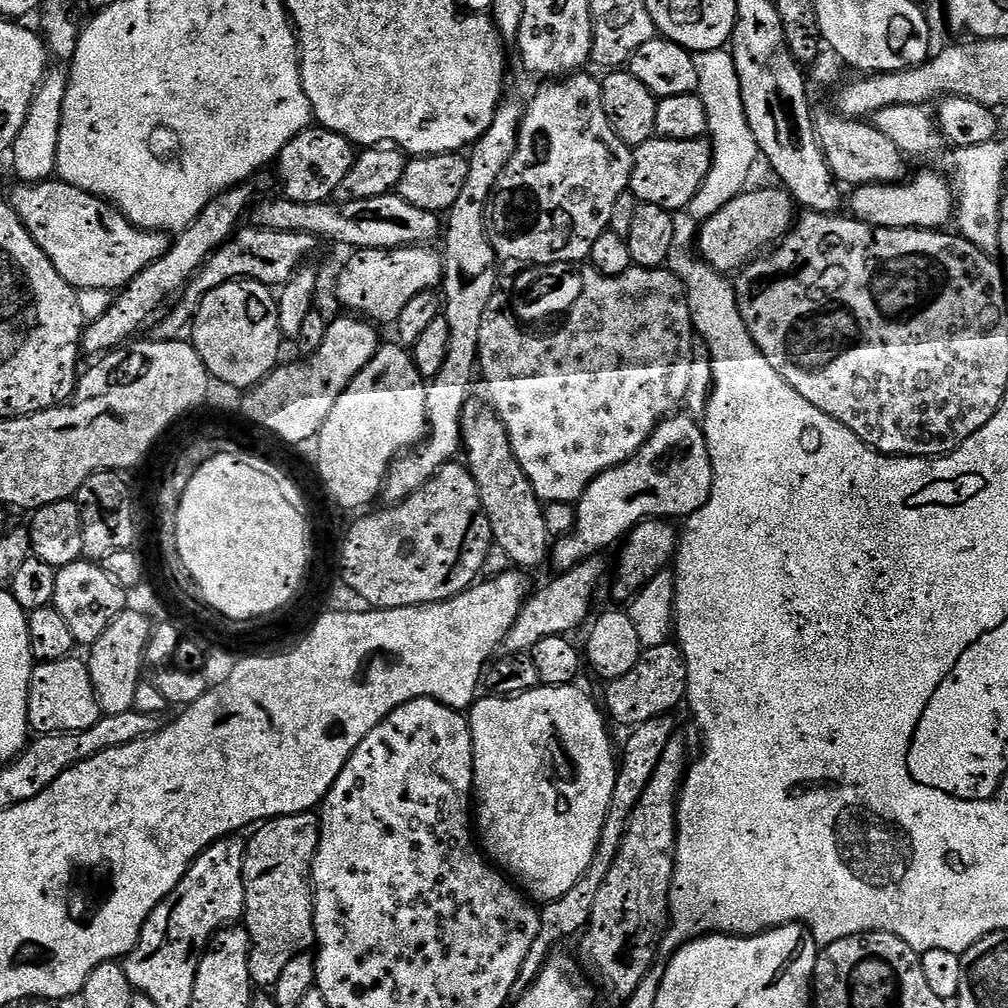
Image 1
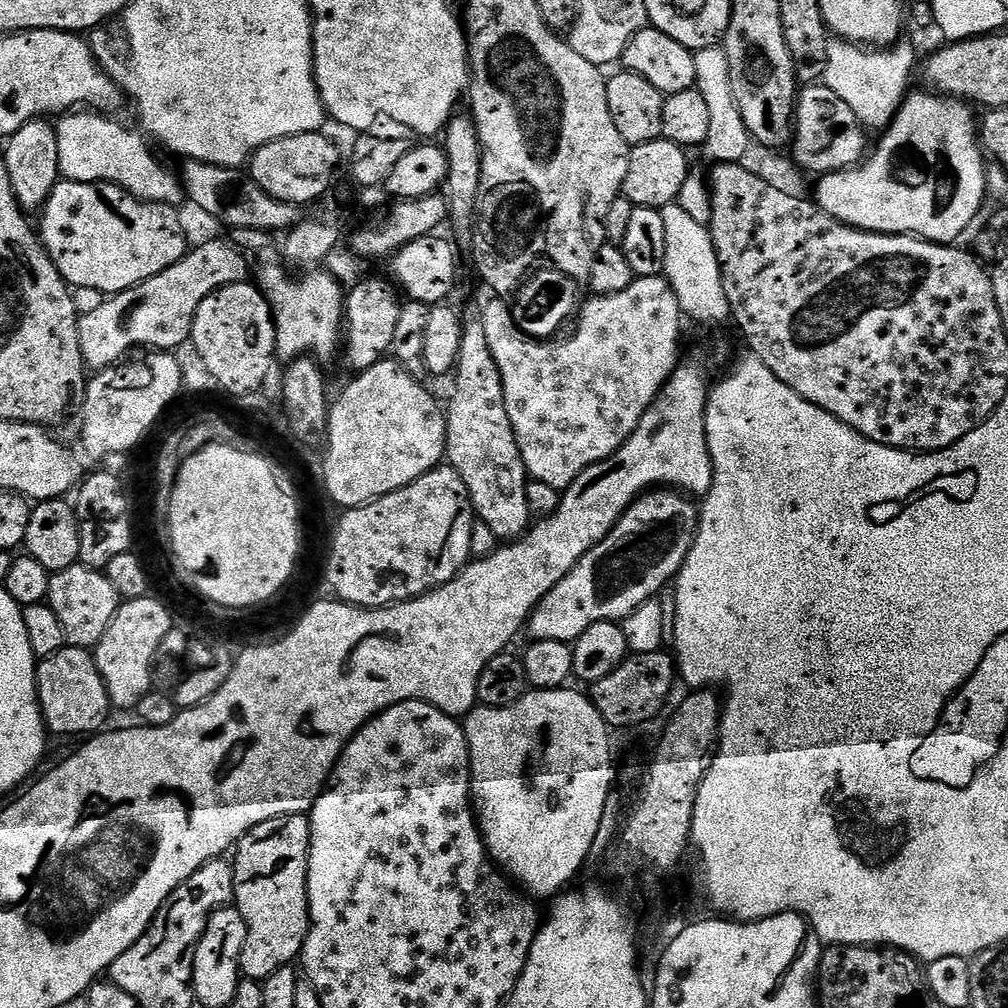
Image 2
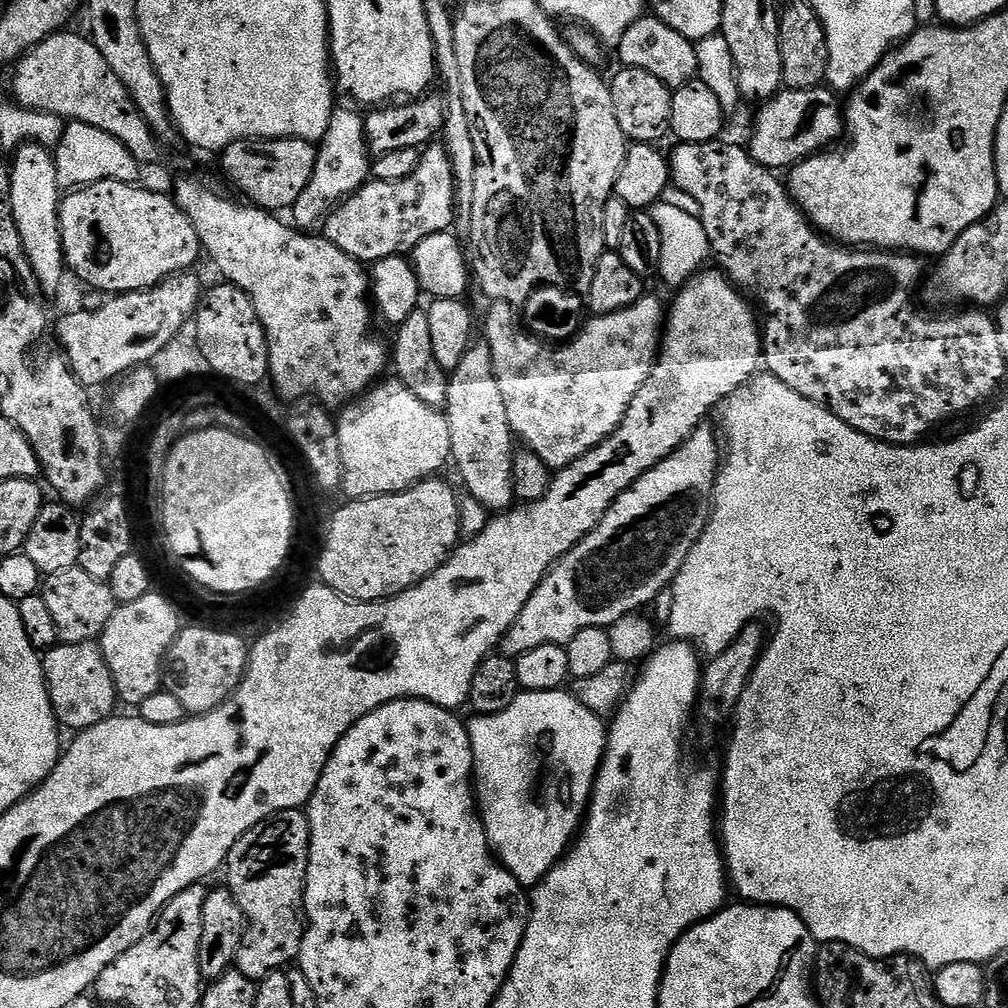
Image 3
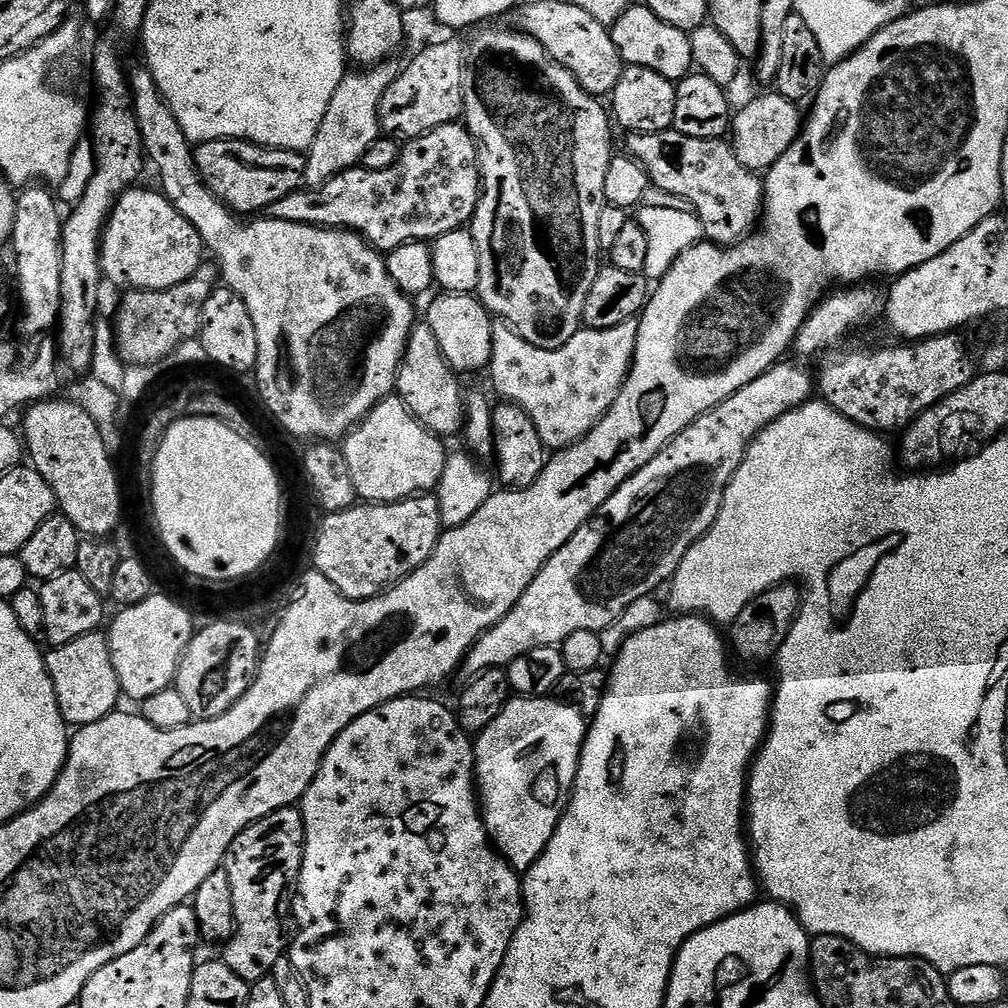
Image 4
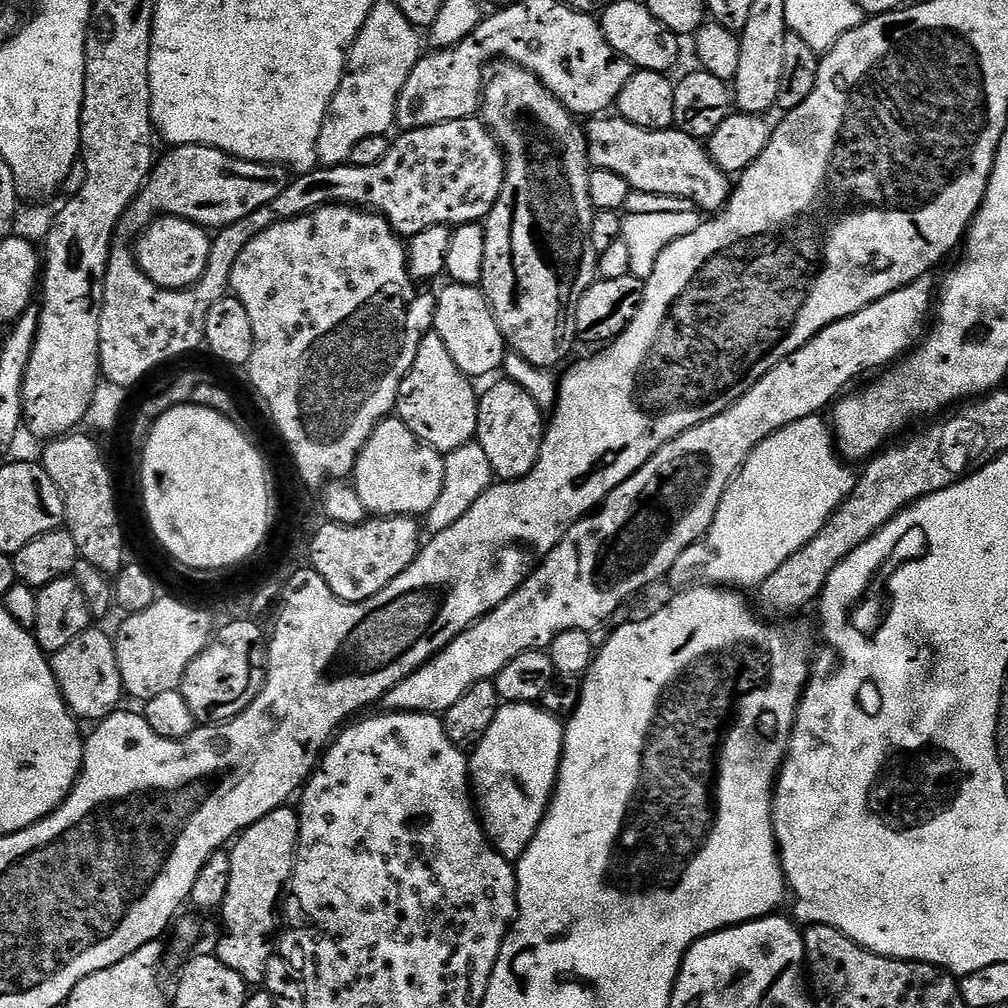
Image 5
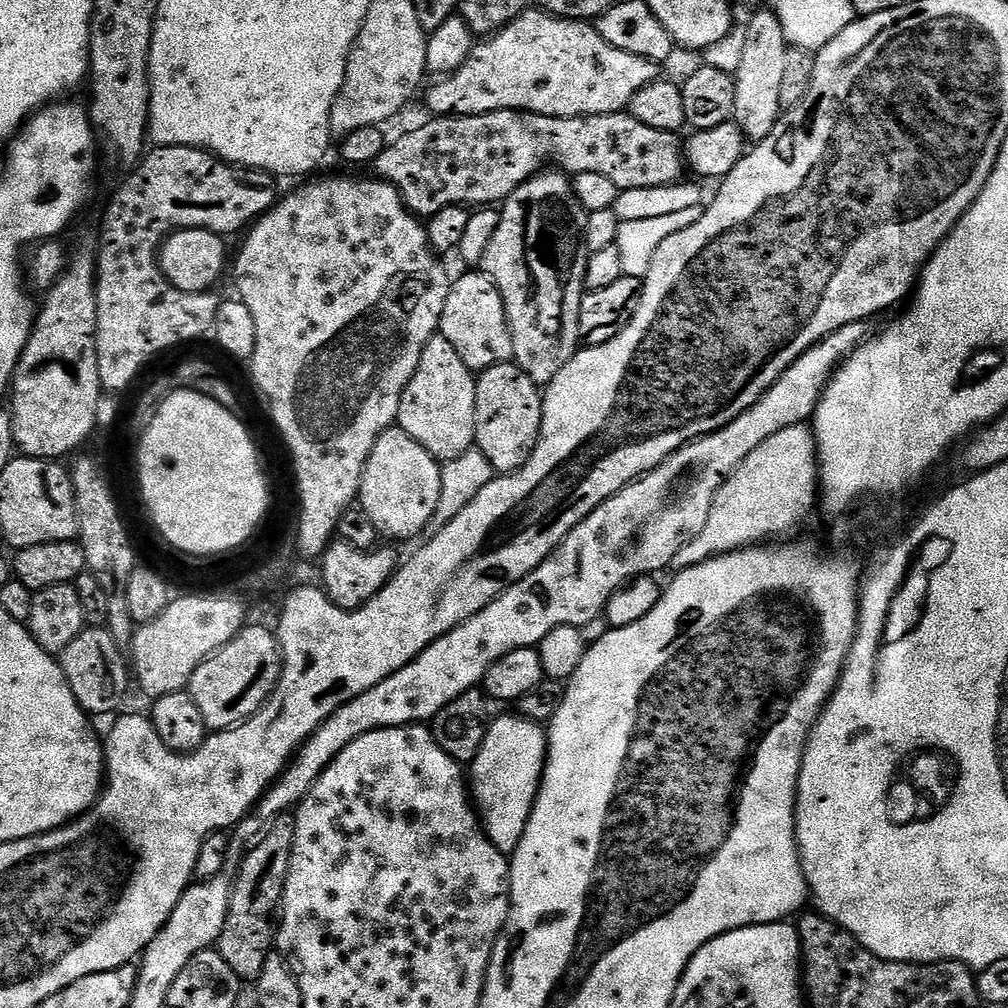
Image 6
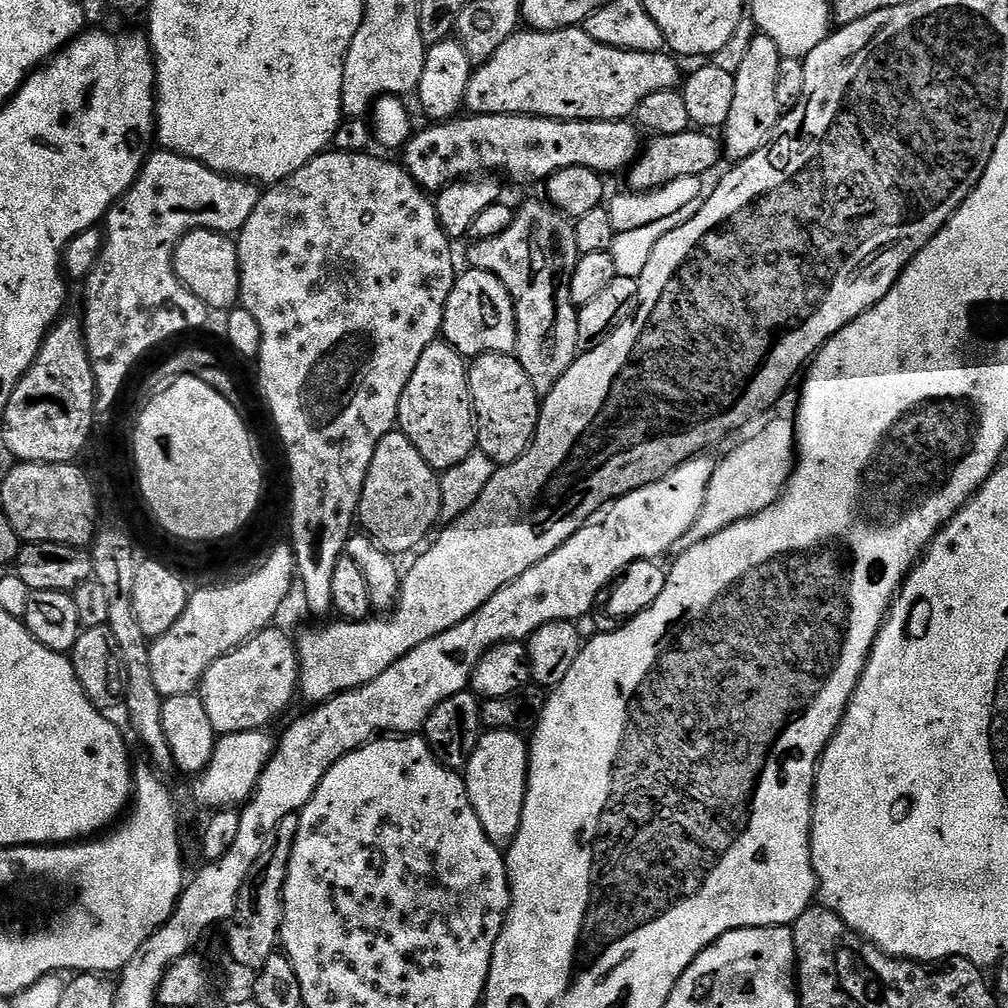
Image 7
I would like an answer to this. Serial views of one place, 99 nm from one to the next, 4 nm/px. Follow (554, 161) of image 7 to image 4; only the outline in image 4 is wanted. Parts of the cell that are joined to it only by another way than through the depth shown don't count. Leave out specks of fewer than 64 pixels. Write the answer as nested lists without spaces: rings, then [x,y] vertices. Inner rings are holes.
[[[457,122],[438,126],[438,130],[407,141],[400,149],[398,162],[386,170],[366,170],[357,166],[338,174],[321,188],[305,191],[304,200],[298,201],[296,208],[307,223],[357,232],[377,252],[387,254],[403,244],[434,242],[442,234],[459,232],[471,225],[481,187],[480,151],[476,148],[476,139],[463,123]],[[675,130],[638,132],[627,139],[627,151],[646,170],[651,187],[686,198],[711,243],[737,244],[757,227],[764,207],[764,181],[738,162],[731,143],[723,139],[686,138],[686,134]]]

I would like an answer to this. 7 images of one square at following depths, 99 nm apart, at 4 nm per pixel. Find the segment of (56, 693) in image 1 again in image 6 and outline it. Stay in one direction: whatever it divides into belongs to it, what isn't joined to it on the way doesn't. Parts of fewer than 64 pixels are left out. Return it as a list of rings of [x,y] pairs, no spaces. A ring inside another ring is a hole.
[[[85,627],[84,631],[78,634],[78,638],[74,638],[74,642],[70,642],[70,646],[66,646],[66,650],[59,653],[60,668],[64,671],[66,682],[74,694],[74,698],[85,712],[95,714],[95,712],[114,711],[119,706],[120,699],[123,698],[128,684],[130,688],[130,668],[126,663],[125,653],[123,656],[120,652],[123,652],[121,645],[116,643],[116,639],[109,634],[107,627]]]

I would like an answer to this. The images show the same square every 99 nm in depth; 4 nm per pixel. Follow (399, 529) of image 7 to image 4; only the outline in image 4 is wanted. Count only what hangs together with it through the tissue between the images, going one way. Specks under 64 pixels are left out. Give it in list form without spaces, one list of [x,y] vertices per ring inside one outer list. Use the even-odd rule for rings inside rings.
[[[399,395],[388,396],[348,433],[342,444],[346,462],[350,466],[350,475],[354,478],[354,490],[361,501],[373,504],[393,504],[399,500],[428,494],[437,487],[442,478],[446,459],[445,441],[426,430],[414,418],[414,414],[400,400]]]

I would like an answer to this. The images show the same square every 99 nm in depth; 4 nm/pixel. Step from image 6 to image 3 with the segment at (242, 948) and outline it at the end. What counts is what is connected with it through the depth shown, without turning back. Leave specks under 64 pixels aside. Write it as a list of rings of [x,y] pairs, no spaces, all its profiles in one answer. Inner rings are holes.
[[[291,808],[276,812],[261,824],[255,824],[230,850],[226,861],[228,880],[226,887],[232,891],[238,906],[242,906],[248,927],[244,941],[236,955],[235,971],[246,974],[246,978],[262,981],[272,972],[287,969],[288,963],[295,961],[304,941],[306,917],[304,915],[304,883],[308,873],[310,854],[310,822],[307,811]]]

